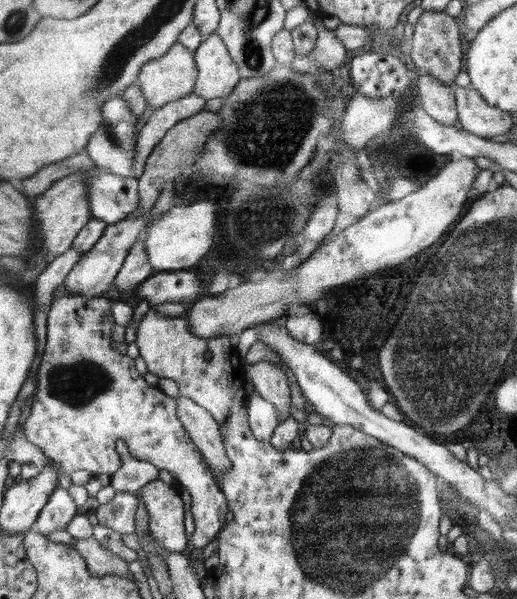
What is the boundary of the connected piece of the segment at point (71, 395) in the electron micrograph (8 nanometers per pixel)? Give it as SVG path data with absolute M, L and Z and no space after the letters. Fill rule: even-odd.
M67 295L51 303L47 316L46 345L38 368L37 392L33 396L29 417L23 425L28 441L36 444L55 466L70 475L74 470L88 470L93 475L113 475L121 467L116 443L123 441L137 460L151 463L159 470L169 470L174 482L183 486L191 495L191 514L195 532L190 547L205 548L218 537L224 528L228 505L221 489L213 480L200 450L191 440L181 420L177 418L177 402L161 392L157 386L147 384L145 376L135 369L135 359L123 355L112 342L114 318L111 301L107 298Z

